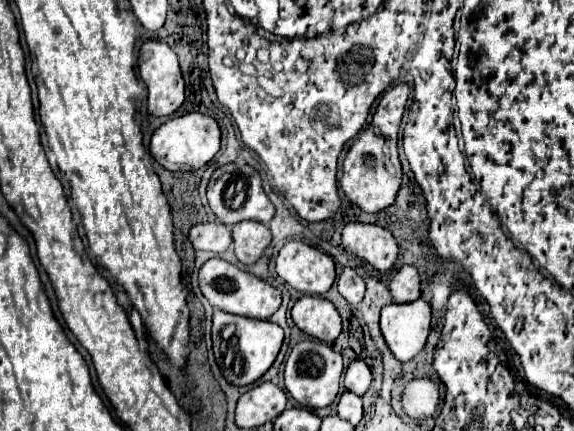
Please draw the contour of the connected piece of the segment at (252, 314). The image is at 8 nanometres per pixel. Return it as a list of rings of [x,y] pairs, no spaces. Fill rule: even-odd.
[[[211,258],[199,268],[199,288],[213,308],[219,308],[229,314],[245,316],[245,318],[267,320],[281,306],[281,292],[277,288],[271,288],[271,284],[263,282],[261,278],[249,272],[243,272],[221,258]]]

